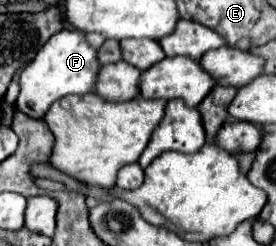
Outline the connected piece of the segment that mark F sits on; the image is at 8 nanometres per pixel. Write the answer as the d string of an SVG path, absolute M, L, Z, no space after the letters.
M61 30L39 50L35 60L19 74L19 98L17 110L31 118L43 118L55 100L69 94L83 96L95 88L101 64L97 60L97 50L87 42L85 34L79 30Z

